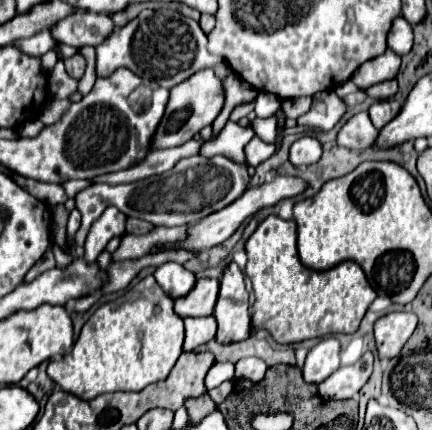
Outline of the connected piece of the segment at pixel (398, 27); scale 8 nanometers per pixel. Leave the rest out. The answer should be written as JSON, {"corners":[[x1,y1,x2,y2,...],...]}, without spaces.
{"corners":[[398,16,390,28,388,48,394,50,398,56,408,54,412,48,412,26,402,16]]}

